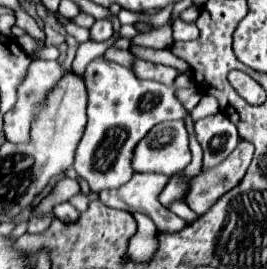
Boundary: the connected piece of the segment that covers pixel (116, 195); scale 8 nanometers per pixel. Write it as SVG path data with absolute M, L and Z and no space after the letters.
M134 172L132 180L124 184L124 188L112 188L100 192L100 200L110 208L120 208L128 212L140 212L154 220L158 234L160 232L178 232L186 226L186 222L176 214L166 210L158 202L158 194L170 178L164 174L140 174Z

